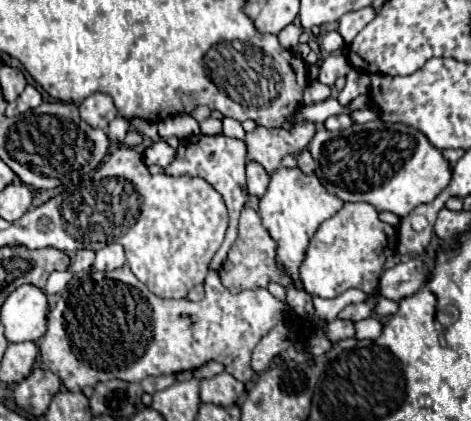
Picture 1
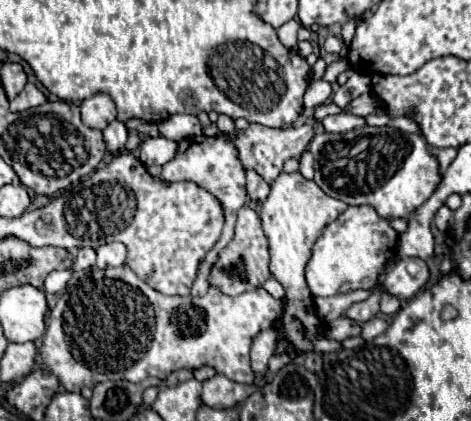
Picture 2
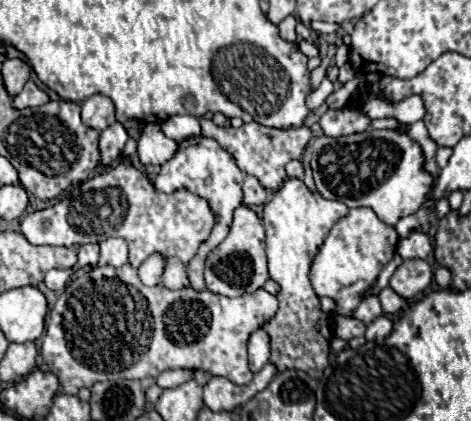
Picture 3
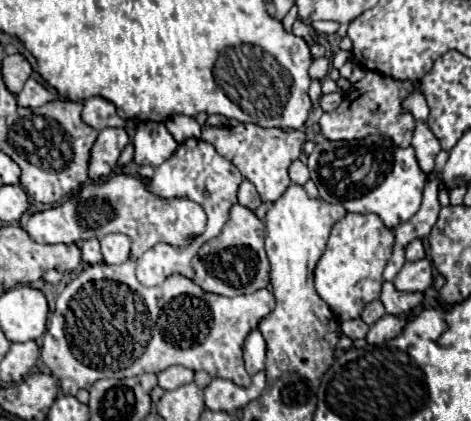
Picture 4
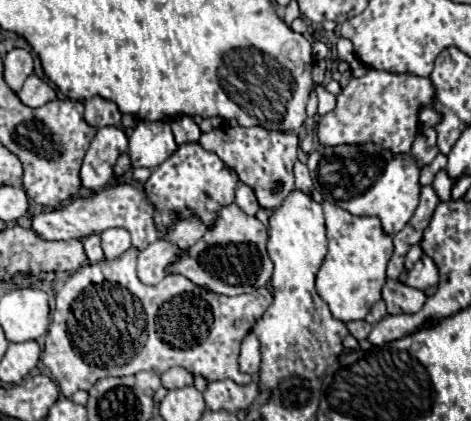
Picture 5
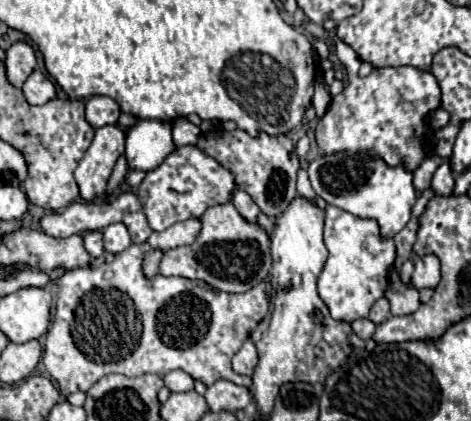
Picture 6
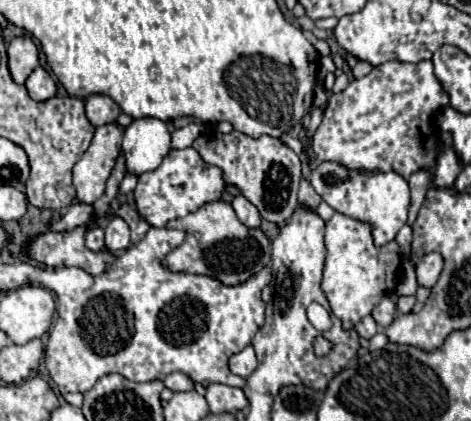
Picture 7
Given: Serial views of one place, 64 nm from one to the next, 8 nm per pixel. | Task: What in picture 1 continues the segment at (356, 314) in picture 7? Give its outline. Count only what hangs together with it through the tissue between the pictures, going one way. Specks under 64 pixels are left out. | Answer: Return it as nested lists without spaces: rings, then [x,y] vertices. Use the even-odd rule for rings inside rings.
[[[346,202],[336,216],[322,222],[310,240],[306,260],[300,266],[304,290],[320,298],[334,298],[348,288],[360,288],[372,294],[386,262],[386,249],[396,249],[396,237],[397,231],[378,218],[376,208],[364,202]]]

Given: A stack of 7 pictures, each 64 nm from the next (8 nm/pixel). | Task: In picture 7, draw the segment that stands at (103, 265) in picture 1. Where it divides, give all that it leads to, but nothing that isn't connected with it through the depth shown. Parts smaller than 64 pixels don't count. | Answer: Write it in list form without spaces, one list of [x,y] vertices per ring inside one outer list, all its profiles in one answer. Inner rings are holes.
[[[114,216],[106,224],[106,248],[112,252],[122,252],[128,246],[130,246],[130,228],[120,216]]]

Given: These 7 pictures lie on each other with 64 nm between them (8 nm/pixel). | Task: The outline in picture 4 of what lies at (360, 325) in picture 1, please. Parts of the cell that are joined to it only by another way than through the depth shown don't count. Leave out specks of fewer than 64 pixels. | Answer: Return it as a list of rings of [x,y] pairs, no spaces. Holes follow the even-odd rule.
[[[386,314],[376,324],[370,326],[366,342],[368,344],[382,344],[386,340],[392,340],[392,338],[396,338],[402,332],[402,328],[404,328],[406,322],[408,322],[406,318],[398,318],[398,316]]]

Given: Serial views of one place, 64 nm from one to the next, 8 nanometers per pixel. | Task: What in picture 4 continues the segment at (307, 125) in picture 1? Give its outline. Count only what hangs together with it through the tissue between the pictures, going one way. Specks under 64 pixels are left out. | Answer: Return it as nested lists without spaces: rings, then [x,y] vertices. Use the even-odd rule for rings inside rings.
[[[238,124],[236,128],[216,128],[202,126],[202,140],[210,142],[228,162],[232,162],[240,174],[256,186],[262,202],[276,202],[292,184],[288,176],[288,166],[300,156],[302,146],[306,142],[304,132],[300,130],[280,130],[280,128],[262,128],[258,124]]]

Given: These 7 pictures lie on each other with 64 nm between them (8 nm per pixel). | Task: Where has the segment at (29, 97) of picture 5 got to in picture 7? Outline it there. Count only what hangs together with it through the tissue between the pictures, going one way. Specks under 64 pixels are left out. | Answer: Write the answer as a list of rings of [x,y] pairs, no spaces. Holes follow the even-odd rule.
[[[38,66],[26,80],[26,88],[28,88],[28,94],[32,100],[48,100],[56,94],[56,82],[52,80],[52,76],[42,68]]]

